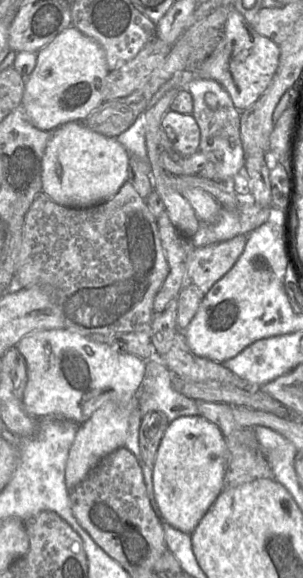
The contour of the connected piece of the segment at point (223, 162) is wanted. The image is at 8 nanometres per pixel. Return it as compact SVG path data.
M192 78L183 89L187 89L193 98L192 115L201 132L199 150L215 165L217 179L231 184L236 174L245 175L245 152L240 135L241 110L236 108L226 90L214 80Z

